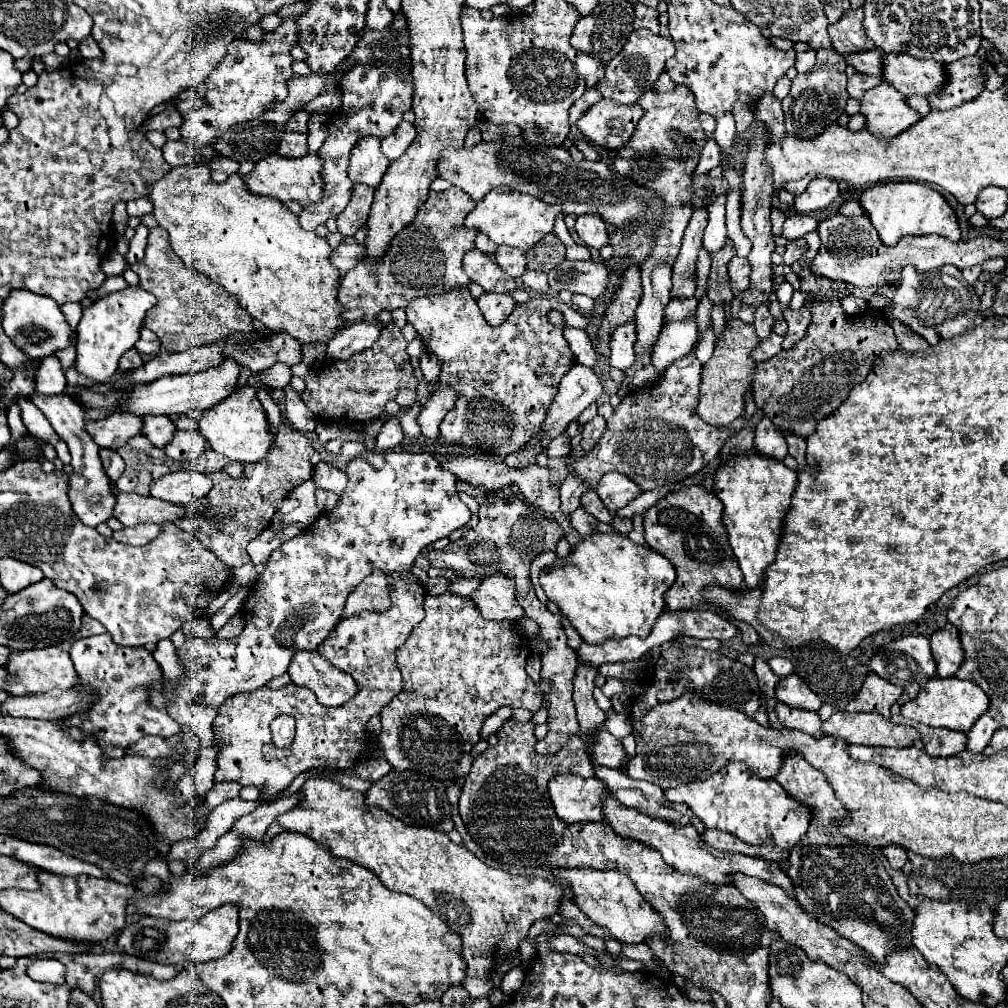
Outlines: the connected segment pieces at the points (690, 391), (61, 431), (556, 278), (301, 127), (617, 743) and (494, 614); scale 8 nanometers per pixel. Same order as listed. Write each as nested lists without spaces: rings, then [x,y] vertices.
[[[689,353],[669,365],[667,371],[655,379],[655,383],[631,389],[607,421],[605,435],[589,453],[575,461],[571,469],[593,489],[605,473],[619,471],[637,481],[637,485],[645,491],[681,481],[701,471],[719,455],[725,441],[739,431],[701,421],[695,411],[701,377],[703,365],[695,353]]]
[[[37,391],[31,393],[31,403],[35,407],[39,407],[43,411],[43,415],[47,417],[47,421],[51,423],[51,427],[55,429],[55,433],[69,445],[69,453],[73,457],[71,465],[73,465],[73,473],[69,475],[69,483],[71,483],[71,491],[69,491],[69,499],[73,505],[73,511],[77,513],[77,517],[89,525],[89,527],[97,527],[101,523],[105,523],[107,519],[113,517],[113,509],[117,503],[117,495],[115,489],[105,473],[105,467],[101,463],[99,457],[99,445],[93,441],[93,437],[85,431],[85,413],[83,409],[75,403],[73,397],[65,395],[65,393],[57,393],[57,395],[41,395]]]
[[[565,259],[549,271],[549,287],[553,293],[563,289],[571,293],[583,293],[591,299],[601,297],[607,291],[611,269],[597,261],[569,261]]]
[[[299,111],[297,115],[293,115],[287,123],[287,131],[299,131],[299,133],[307,133],[309,125],[307,125],[307,113]]]
[[[605,727],[593,737],[593,761],[611,769],[621,769],[627,759],[621,739],[613,737]]]
[[[495,573],[483,579],[481,587],[471,595],[483,617],[489,619],[521,619],[525,609],[517,603],[515,581],[503,573]]]

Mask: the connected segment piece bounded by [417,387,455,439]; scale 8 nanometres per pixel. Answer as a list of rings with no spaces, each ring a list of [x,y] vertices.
[[[451,387],[441,389],[429,397],[429,401],[421,407],[421,413],[417,417],[417,423],[421,427],[423,437],[437,439],[439,425],[441,425],[443,417],[451,411],[453,403],[455,403],[455,391]]]

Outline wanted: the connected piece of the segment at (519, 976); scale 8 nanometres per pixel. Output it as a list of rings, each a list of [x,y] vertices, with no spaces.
[[[515,967],[515,969],[511,969],[511,971],[505,973],[499,989],[501,989],[503,993],[511,995],[511,993],[515,993],[515,991],[521,987],[521,983],[523,983],[523,971],[521,971],[521,967]]]

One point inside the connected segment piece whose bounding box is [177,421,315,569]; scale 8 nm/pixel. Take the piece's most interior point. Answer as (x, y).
(266, 484)

